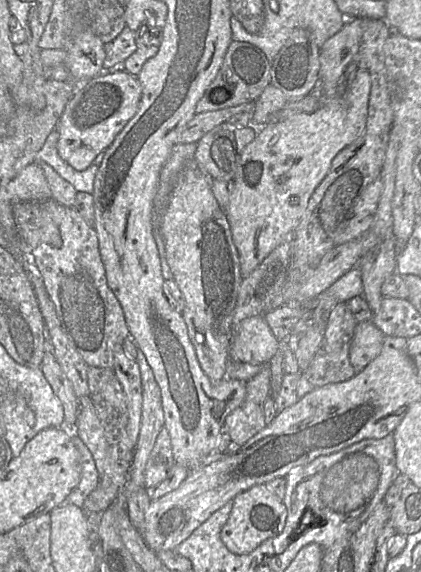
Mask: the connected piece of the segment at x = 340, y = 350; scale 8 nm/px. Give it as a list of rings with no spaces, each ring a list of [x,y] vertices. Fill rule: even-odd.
[[[339,302],[332,309],[322,343],[303,375],[314,387],[321,387],[330,383],[339,383],[353,378],[357,373],[349,359],[350,343],[354,335],[357,321],[349,309],[347,302]]]

